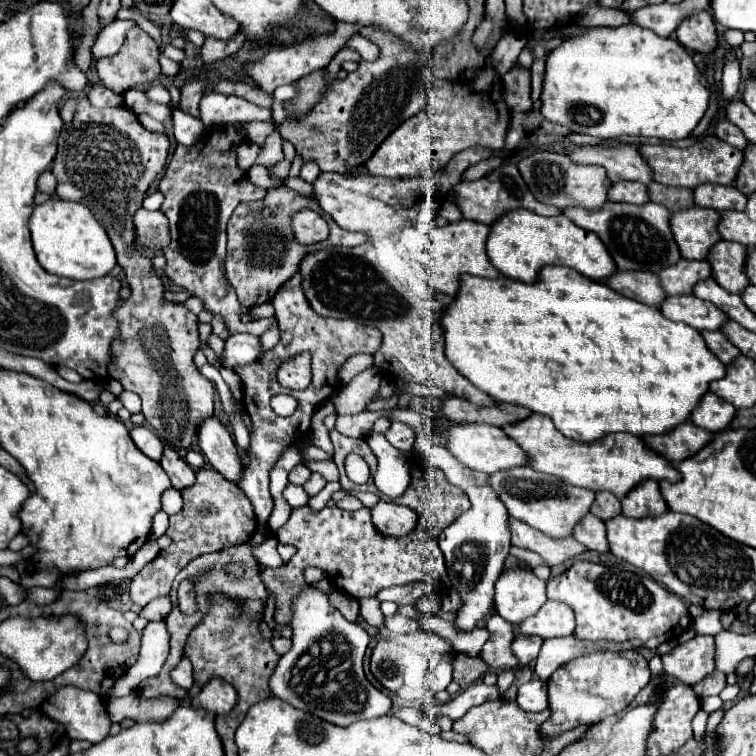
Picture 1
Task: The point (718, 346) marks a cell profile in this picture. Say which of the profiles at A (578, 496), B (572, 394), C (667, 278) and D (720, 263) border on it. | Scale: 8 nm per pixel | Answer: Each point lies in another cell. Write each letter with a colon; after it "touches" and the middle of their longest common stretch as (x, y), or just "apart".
A: apart
B: touches (710, 350)
C: apart
D: apart

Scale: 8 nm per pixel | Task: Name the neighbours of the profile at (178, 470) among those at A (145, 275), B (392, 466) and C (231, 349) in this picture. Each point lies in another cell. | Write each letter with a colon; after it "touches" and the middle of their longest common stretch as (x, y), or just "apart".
A: touches (172, 447)
B: apart
C: apart

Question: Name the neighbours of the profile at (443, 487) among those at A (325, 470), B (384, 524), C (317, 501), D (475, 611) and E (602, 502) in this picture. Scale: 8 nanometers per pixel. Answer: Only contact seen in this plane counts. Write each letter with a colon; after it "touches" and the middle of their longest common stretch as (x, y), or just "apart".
A: touches (336, 467)
B: touches (397, 504)
C: touches (315, 509)
D: touches (454, 520)
E: apart

